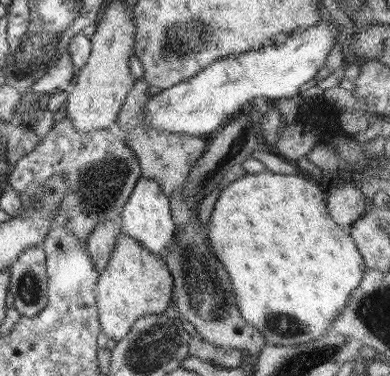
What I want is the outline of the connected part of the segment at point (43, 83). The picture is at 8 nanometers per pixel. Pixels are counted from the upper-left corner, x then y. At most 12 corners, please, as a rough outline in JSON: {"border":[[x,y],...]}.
{"border":[[67,50],[28,92],[72,91],[77,70]]}

